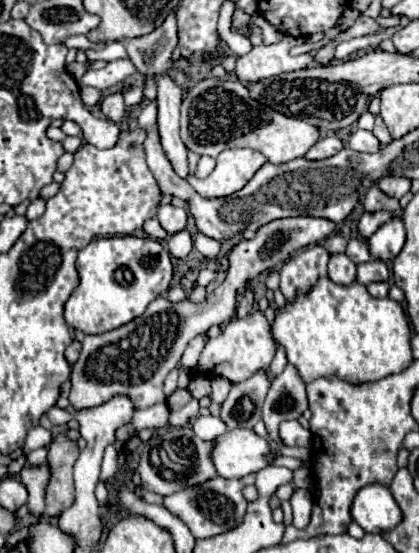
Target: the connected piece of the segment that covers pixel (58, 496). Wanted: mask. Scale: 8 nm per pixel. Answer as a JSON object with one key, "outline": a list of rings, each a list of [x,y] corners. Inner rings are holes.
{"outline":[[[60,432],[48,446],[50,482],[46,486],[46,518],[60,516],[74,502],[72,468],[78,458],[78,444]]]}

